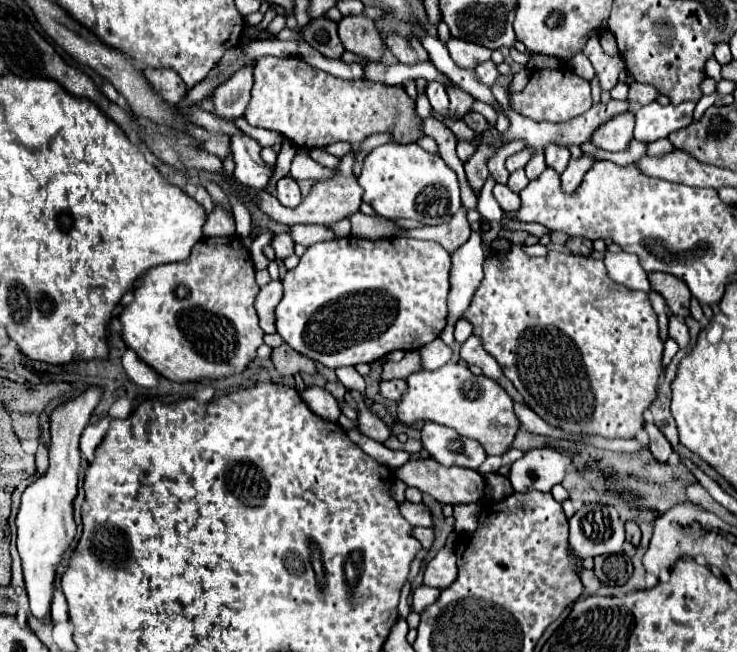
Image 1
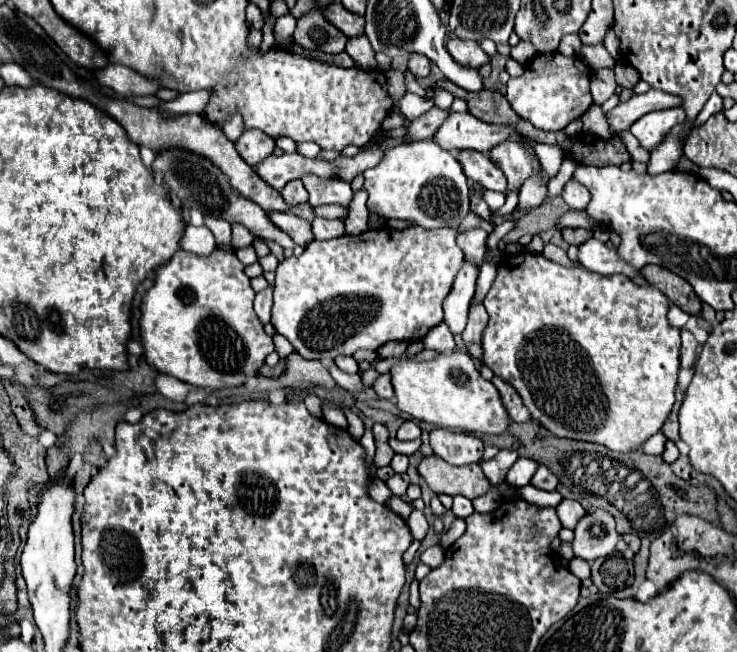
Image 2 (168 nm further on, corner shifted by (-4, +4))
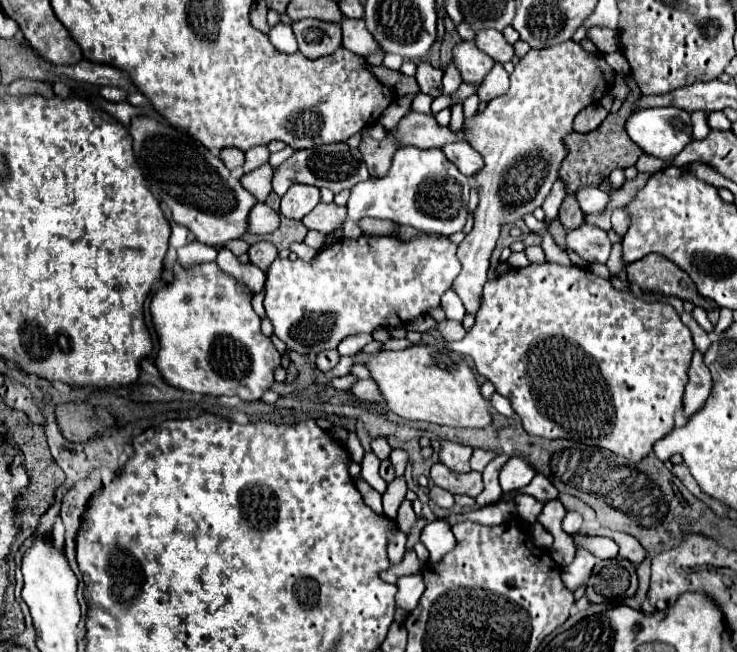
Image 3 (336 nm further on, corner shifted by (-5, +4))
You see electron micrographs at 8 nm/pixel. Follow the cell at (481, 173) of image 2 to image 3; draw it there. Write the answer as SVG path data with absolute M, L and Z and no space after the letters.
M457 141L457 143L449 143L441 149L449 161L453 161L467 177L475 177L475 173L479 173L479 169L483 169L483 157L479 157L479 153L475 153L475 149L471 149L471 145L467 145L467 141Z

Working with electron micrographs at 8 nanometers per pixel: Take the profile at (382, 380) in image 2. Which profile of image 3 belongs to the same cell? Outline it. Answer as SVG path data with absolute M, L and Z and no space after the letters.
M365 379L365 381L357 381L355 387L351 389L351 393L361 399L361 401L381 401L381 393L379 393L379 385L375 385L375 381Z

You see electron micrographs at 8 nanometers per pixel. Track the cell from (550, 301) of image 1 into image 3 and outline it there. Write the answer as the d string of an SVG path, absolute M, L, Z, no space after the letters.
M547 261L539 263L539 265L531 263L523 269L511 267L505 275L499 275L497 279L487 281L485 289L483 289L481 309L475 315L475 324L471 331L461 341L445 343L445 345L447 345L447 349L451 349L459 355L473 357L479 375L487 377L495 385L497 393L505 395L511 401L511 405L513 405L515 413L521 417L523 429L527 433L539 435L545 439L571 439L571 441L579 441L583 445L603 447L621 457L627 457L631 463L641 461L653 449L653 443L659 441L661 437L665 437L667 431L673 427L673 415L683 405L681 401L683 401L683 389L687 383L687 367L689 367L691 353L693 353L691 331L683 325L683 321L679 319L673 305L669 305L665 301L645 301L641 297L635 297L631 291L617 291L609 279L601 279L601 277L593 275L589 269L575 267L575 265L561 267L561 265L547 263Z

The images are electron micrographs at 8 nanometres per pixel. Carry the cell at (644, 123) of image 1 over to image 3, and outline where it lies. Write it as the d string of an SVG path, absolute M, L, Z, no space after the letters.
M677 107L635 111L625 129L647 155L659 159L675 157L691 141L689 113Z

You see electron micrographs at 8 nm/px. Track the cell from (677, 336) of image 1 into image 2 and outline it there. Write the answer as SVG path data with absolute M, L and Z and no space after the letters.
M682 329L682 367L684 369L692 369L694 367L694 361L698 357L698 341L694 339L694 335L688 331L688 329Z

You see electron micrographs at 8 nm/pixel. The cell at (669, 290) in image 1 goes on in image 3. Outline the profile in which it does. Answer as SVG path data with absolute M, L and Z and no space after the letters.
M647 255L631 265L627 269L627 279L633 285L639 285L643 291L659 291L669 297L679 297L681 301L691 301L695 307L703 307L705 311L715 309L717 305L713 301L707 301L701 297L695 289L695 283L691 277L677 269L669 259L661 255Z

